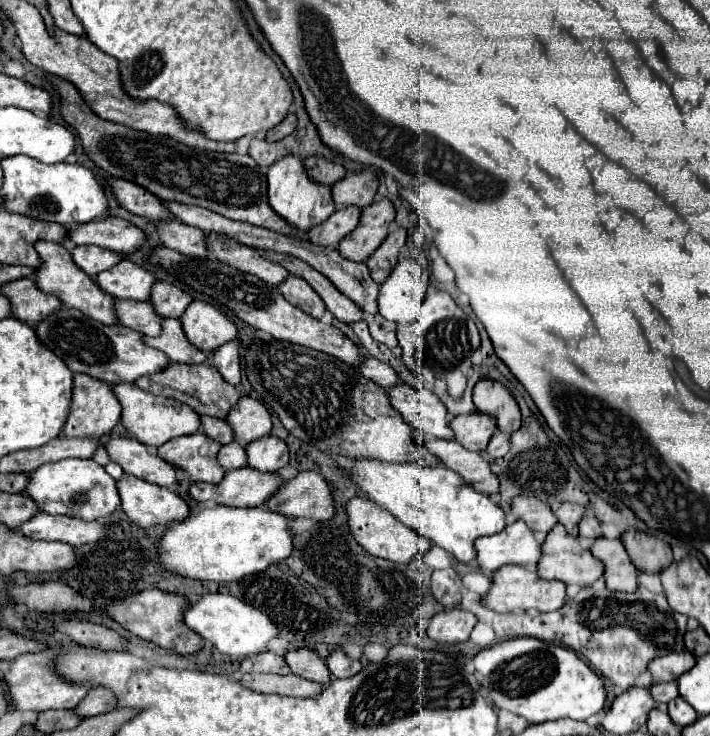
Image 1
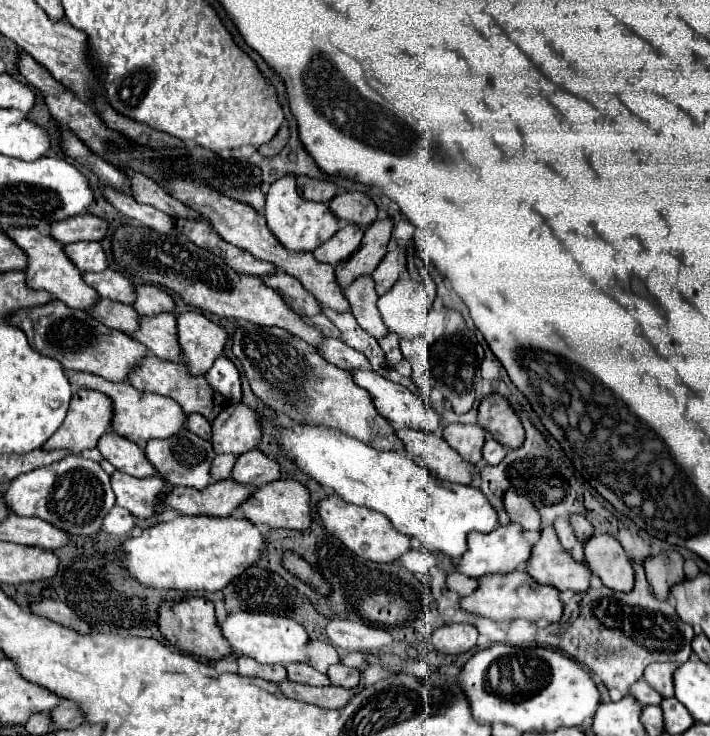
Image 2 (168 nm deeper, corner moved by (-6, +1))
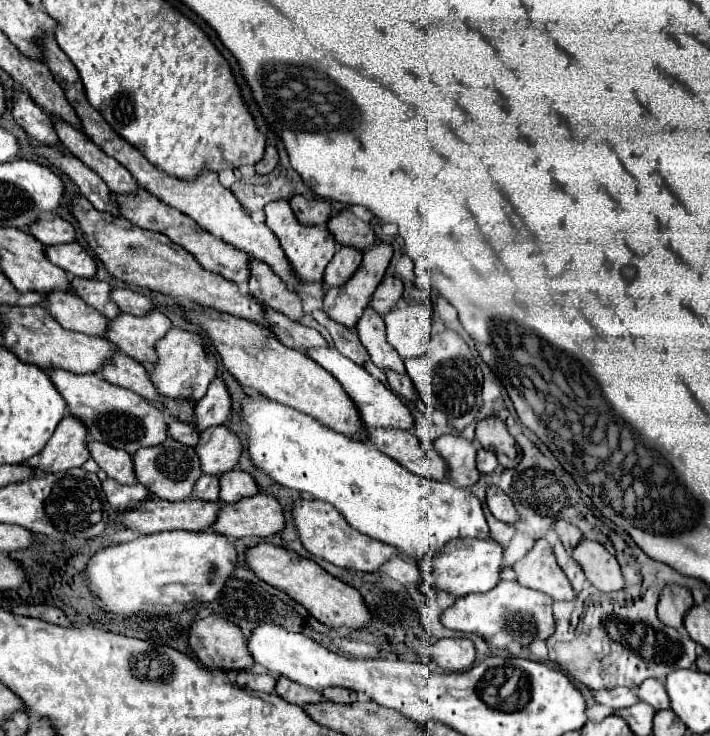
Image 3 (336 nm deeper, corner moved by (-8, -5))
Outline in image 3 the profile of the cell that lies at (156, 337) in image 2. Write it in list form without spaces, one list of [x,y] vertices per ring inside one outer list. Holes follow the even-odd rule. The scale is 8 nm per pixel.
[[[150,310],[146,316],[120,314],[110,320],[104,338],[112,342],[120,352],[140,362],[144,368],[156,362],[154,344],[170,330],[170,320],[158,312]]]

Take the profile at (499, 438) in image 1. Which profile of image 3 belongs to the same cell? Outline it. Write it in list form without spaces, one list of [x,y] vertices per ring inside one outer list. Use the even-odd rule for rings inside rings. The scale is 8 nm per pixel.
[[[478,448],[476,466],[478,466],[480,474],[492,474],[498,468],[498,460],[496,460],[496,456],[492,452],[488,452],[484,448]]]

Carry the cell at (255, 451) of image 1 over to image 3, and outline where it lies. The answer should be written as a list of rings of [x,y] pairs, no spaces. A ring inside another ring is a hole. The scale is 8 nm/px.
[[[234,468],[220,476],[220,500],[222,502],[232,504],[232,502],[238,502],[240,498],[256,496],[256,494],[258,494],[258,486],[250,474]]]

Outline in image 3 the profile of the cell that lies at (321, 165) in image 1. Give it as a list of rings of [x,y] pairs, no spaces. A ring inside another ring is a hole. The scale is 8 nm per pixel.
[[[294,196],[290,200],[290,208],[294,210],[294,216],[304,226],[320,226],[326,224],[330,218],[330,202],[322,198],[308,200],[304,196]]]

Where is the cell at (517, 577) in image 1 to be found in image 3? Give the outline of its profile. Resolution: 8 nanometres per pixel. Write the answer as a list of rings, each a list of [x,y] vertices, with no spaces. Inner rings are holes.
[[[498,582],[496,588],[486,594],[468,594],[458,598],[442,612],[440,622],[450,630],[478,634],[496,650],[504,650],[510,642],[516,640],[530,644],[532,640],[546,640],[554,634],[552,598],[516,582]]]

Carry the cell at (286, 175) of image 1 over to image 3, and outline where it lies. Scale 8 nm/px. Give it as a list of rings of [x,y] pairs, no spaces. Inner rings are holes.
[[[276,200],[270,202],[266,208],[266,226],[274,232],[274,236],[278,238],[290,266],[292,272],[296,274],[296,278],[300,282],[322,282],[324,280],[324,270],[328,266],[328,262],[332,260],[332,256],[336,254],[336,242],[332,238],[332,234],[328,232],[326,226],[300,226],[300,222],[296,220],[296,216],[292,214],[292,208],[286,200]]]

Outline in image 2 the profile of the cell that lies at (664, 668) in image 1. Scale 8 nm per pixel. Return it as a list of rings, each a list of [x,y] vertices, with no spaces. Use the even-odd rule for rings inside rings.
[[[650,664],[644,672],[644,678],[648,680],[648,684],[658,690],[664,698],[674,696],[674,670],[678,668],[678,664]]]

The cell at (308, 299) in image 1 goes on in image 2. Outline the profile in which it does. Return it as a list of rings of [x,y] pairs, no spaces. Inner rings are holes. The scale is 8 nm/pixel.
[[[276,270],[274,274],[264,276],[262,280],[264,280],[266,286],[276,290],[290,304],[290,308],[294,312],[298,312],[306,318],[312,318],[312,316],[320,314],[318,300],[302,286],[302,282],[298,282],[298,278],[294,278],[290,274],[284,274],[282,270]]]

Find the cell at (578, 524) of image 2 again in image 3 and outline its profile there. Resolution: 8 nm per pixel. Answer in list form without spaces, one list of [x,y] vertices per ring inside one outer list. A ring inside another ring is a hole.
[[[556,520],[556,524],[552,524],[552,528],[558,534],[564,548],[568,548],[568,550],[572,550],[582,538],[582,532],[576,526],[572,526],[570,522],[566,522],[566,520]]]

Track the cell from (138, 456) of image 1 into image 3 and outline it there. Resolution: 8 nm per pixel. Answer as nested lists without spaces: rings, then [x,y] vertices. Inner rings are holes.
[[[88,440],[86,442],[94,462],[108,474],[108,478],[118,480],[118,484],[134,484],[136,476],[132,474],[132,456],[128,452],[116,450],[108,444]]]

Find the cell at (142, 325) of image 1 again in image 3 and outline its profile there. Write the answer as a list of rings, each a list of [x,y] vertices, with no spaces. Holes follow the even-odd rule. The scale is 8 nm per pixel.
[[[50,292],[46,294],[46,310],[58,320],[62,328],[90,334],[90,336],[104,336],[104,330],[108,328],[108,320],[94,312],[80,296],[70,292]]]

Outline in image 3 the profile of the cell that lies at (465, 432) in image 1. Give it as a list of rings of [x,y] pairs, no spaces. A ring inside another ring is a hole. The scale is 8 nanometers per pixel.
[[[440,436],[434,440],[432,450],[436,450],[448,466],[448,480],[456,486],[470,488],[478,482],[480,472],[476,468],[476,448],[470,440],[462,436]]]

